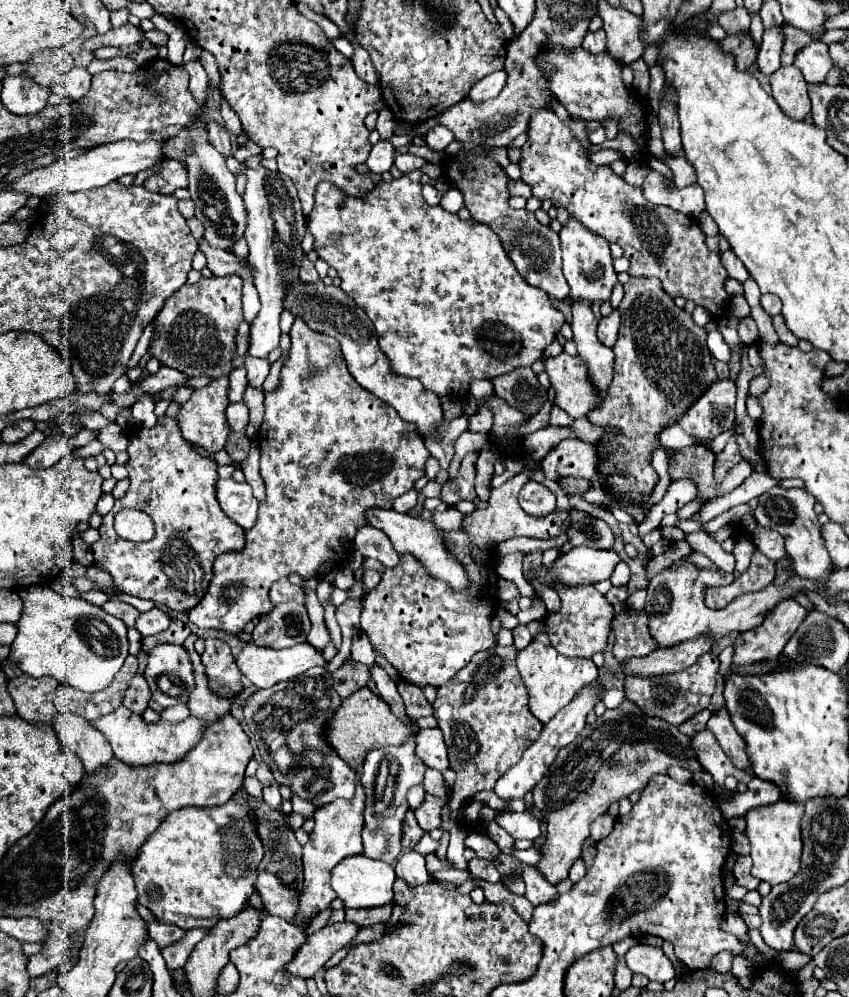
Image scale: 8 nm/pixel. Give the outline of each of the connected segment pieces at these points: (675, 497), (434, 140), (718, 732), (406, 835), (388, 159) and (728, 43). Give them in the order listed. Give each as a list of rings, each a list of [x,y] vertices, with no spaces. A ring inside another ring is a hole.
[[[681,478],[681,480],[671,482],[663,500],[659,504],[655,504],[647,514],[647,520],[643,524],[639,524],[639,538],[649,534],[653,528],[659,528],[663,516],[677,512],[693,498],[697,498],[697,482],[693,478]]]
[[[437,124],[435,128],[431,128],[427,134],[425,134],[425,142],[431,150],[437,150],[437,152],[443,152],[451,142],[453,142],[453,132],[447,128],[447,126],[441,126]]]
[[[719,708],[717,712],[713,712],[713,716],[709,718],[707,722],[707,728],[713,730],[713,736],[717,738],[721,750],[731,758],[731,762],[737,766],[737,768],[749,768],[749,758],[747,758],[747,752],[745,752],[745,742],[743,738],[737,734],[731,718],[729,718],[729,712],[727,708]]]
[[[407,810],[405,822],[403,822],[403,840],[401,840],[403,848],[411,850],[419,842],[421,836],[423,836],[423,830],[421,830],[421,826],[417,826],[417,820],[415,820],[413,810]]]
[[[379,140],[367,158],[367,166],[371,168],[371,172],[383,174],[391,168],[391,164],[393,164],[393,144],[389,140]]]
[[[749,32],[727,36],[727,38],[721,42],[721,46],[723,46],[723,50],[735,54],[735,60],[737,60],[737,68],[739,68],[739,70],[749,68],[749,66],[755,62],[757,54],[759,54],[759,48],[755,46],[755,42],[753,42],[753,38],[751,38]]]

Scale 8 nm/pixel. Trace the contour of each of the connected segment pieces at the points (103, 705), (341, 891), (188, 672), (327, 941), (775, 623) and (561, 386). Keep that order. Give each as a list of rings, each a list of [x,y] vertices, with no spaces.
[[[129,656],[125,660],[123,668],[115,674],[113,682],[105,690],[93,692],[93,694],[73,690],[73,686],[59,684],[57,698],[55,698],[59,712],[73,712],[73,714],[79,714],[79,716],[93,722],[93,720],[105,716],[105,714],[117,710],[123,702],[123,696],[129,688],[129,682],[137,674],[137,668],[139,668],[137,658]]]
[[[363,854],[343,858],[341,864],[337,864],[331,872],[331,886],[337,892],[337,896],[343,900],[345,908],[373,908],[391,902],[393,882],[395,882],[395,870],[391,864],[365,858]]]
[[[161,644],[149,652],[145,680],[151,688],[151,696],[163,708],[187,704],[189,694],[195,688],[193,664],[183,646]]]
[[[353,922],[329,924],[307,936],[307,942],[297,952],[295,960],[289,964],[289,972],[303,978],[313,978],[313,974],[343,946],[347,946],[359,932]]]
[[[793,598],[777,602],[777,606],[767,614],[761,626],[739,634],[739,638],[735,640],[733,664],[739,666],[757,660],[777,660],[807,614],[809,610]]]
[[[561,352],[559,356],[545,358],[545,372],[555,388],[555,404],[571,418],[587,416],[595,406],[595,390],[589,382],[587,366],[581,358]]]

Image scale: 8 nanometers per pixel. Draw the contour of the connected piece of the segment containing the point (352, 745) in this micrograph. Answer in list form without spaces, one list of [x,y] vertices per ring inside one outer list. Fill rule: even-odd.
[[[363,686],[361,690],[357,690],[349,698],[345,698],[327,724],[329,744],[337,750],[337,754],[353,770],[361,768],[361,762],[365,760],[365,756],[371,750],[387,748],[387,746],[401,746],[401,742],[405,742],[405,738],[413,738],[413,736],[417,736],[417,732],[419,732],[417,720],[413,720],[409,716],[407,716],[407,720],[401,720],[395,714],[391,714],[387,702],[379,694],[375,694],[369,686]]]

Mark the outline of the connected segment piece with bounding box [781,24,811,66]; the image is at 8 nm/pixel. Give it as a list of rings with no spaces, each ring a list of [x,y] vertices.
[[[787,24],[787,28],[785,28],[785,46],[783,46],[783,52],[781,52],[781,66],[793,64],[793,56],[795,56],[795,52],[797,52],[797,48],[799,48],[799,46],[803,48],[805,42],[809,44],[811,38],[809,38],[803,30],[791,28],[791,26]]]

